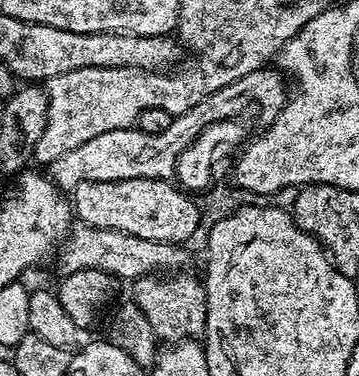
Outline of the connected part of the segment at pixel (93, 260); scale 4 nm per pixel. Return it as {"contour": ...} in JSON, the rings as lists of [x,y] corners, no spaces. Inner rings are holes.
{"contour":[[[75,222],[70,225],[69,235],[58,249],[58,252],[60,251],[59,276],[64,278],[71,272],[97,268],[102,272],[111,273],[120,281],[123,279],[134,282],[140,276],[159,274],[162,273],[162,268],[175,268],[178,264],[185,263],[187,260],[185,249],[186,247],[178,244],[169,244],[166,240],[146,240],[112,228],[98,228]]]}

